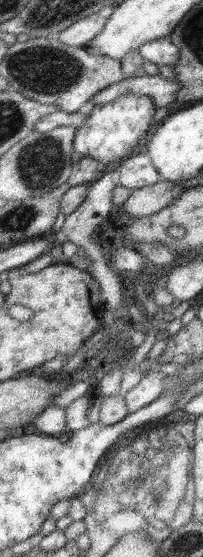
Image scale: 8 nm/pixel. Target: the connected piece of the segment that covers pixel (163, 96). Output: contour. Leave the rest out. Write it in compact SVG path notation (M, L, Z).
M158 74L154 76L125 78L116 81L108 87L104 87L102 91L98 91L96 95L92 95L86 104L95 106L96 104L106 104L118 97L118 94L138 94L140 96L148 96L152 98L154 107L164 107L168 103L174 101L174 95L180 91L180 82L175 79L163 79Z

